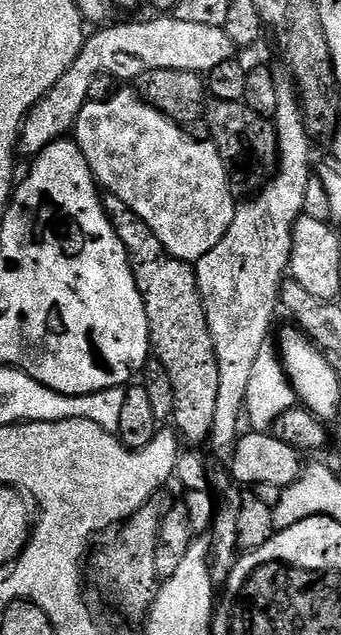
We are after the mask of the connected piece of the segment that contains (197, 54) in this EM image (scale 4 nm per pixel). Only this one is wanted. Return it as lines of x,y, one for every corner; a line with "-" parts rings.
154,16
151,22
122,22
119,26
101,27
87,37
72,67
30,110
19,134
19,155
37,157
48,144
63,139
74,127
80,112
89,101
87,84
93,76
107,73
117,81
135,81
150,70
187,70
203,76
216,64
235,57
236,47
221,26
207,22
185,22
173,16

